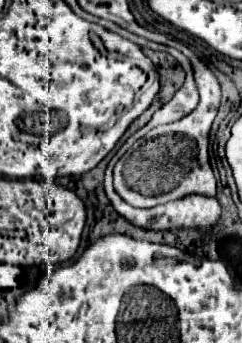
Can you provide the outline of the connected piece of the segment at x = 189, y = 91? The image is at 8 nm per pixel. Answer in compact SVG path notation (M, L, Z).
M164 47L166 51L170 51L170 54L182 65L182 69L186 71L186 81L184 85L174 93L174 97L164 103L154 115L152 119L148 121L148 131L158 127L158 125L164 125L164 123L172 123L172 121L178 121L182 119L184 115L188 115L196 105L198 105L198 89L194 85L194 77L192 77L192 67L190 67L190 61L176 49L168 49Z

